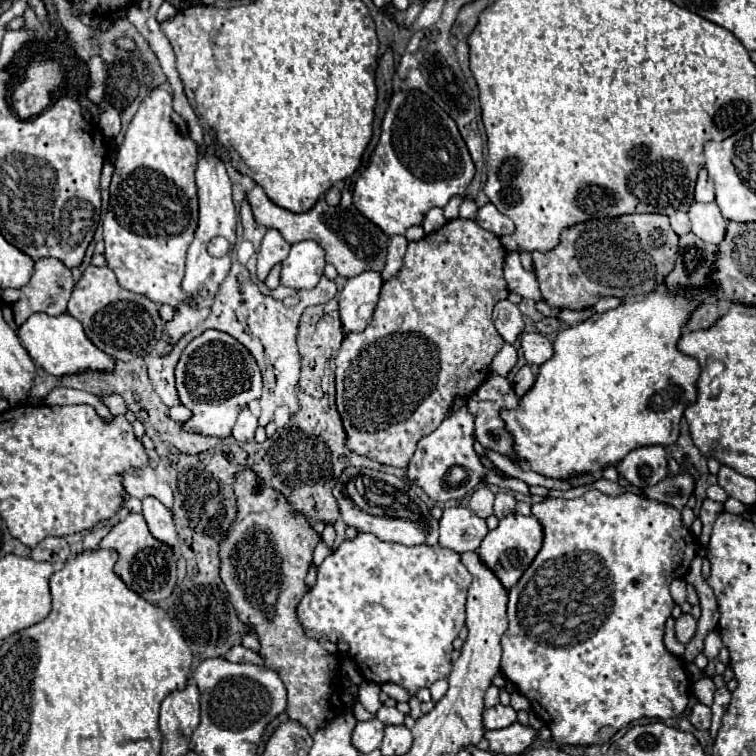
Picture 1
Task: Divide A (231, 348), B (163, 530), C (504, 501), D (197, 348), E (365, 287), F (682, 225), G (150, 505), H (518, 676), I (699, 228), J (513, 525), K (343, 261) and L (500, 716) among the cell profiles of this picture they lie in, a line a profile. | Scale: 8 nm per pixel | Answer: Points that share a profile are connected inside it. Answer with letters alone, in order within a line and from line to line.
A D
B G
C
E
F
H
I
J
K
L

